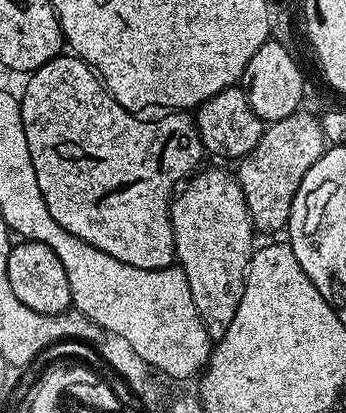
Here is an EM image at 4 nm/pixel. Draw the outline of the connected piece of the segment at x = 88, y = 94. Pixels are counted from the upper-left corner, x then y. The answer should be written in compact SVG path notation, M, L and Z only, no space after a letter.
M61 53L31 72L30 85L19 103L34 177L38 177L38 189L42 189L50 217L82 242L126 265L134 265L134 269L157 271L173 266L176 251L169 206L176 183L183 184L206 159L195 118L180 109L161 114L161 119L137 117L118 105L100 76L71 53Z

